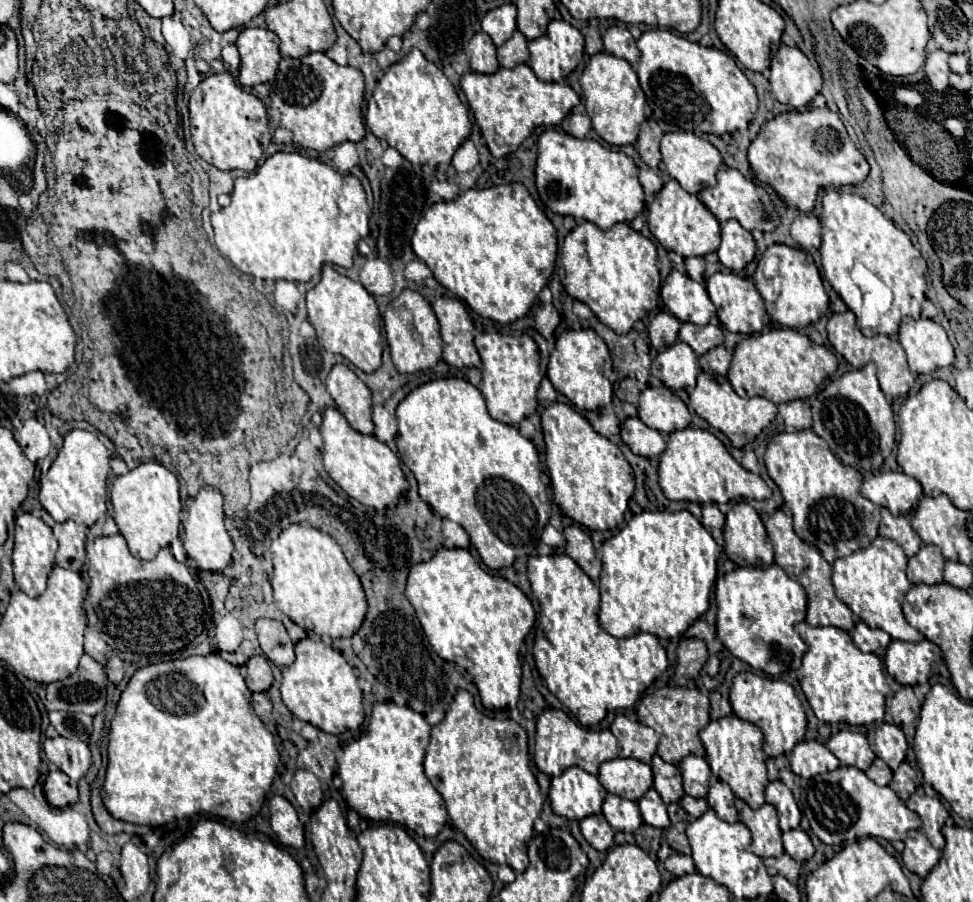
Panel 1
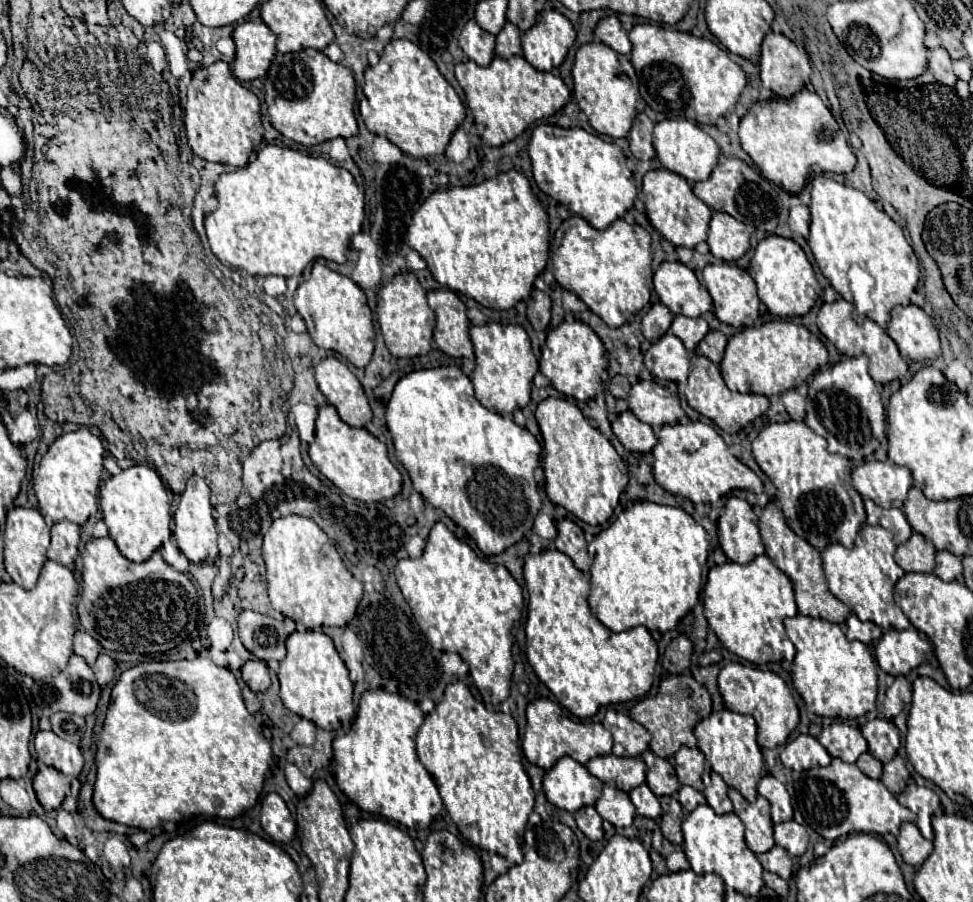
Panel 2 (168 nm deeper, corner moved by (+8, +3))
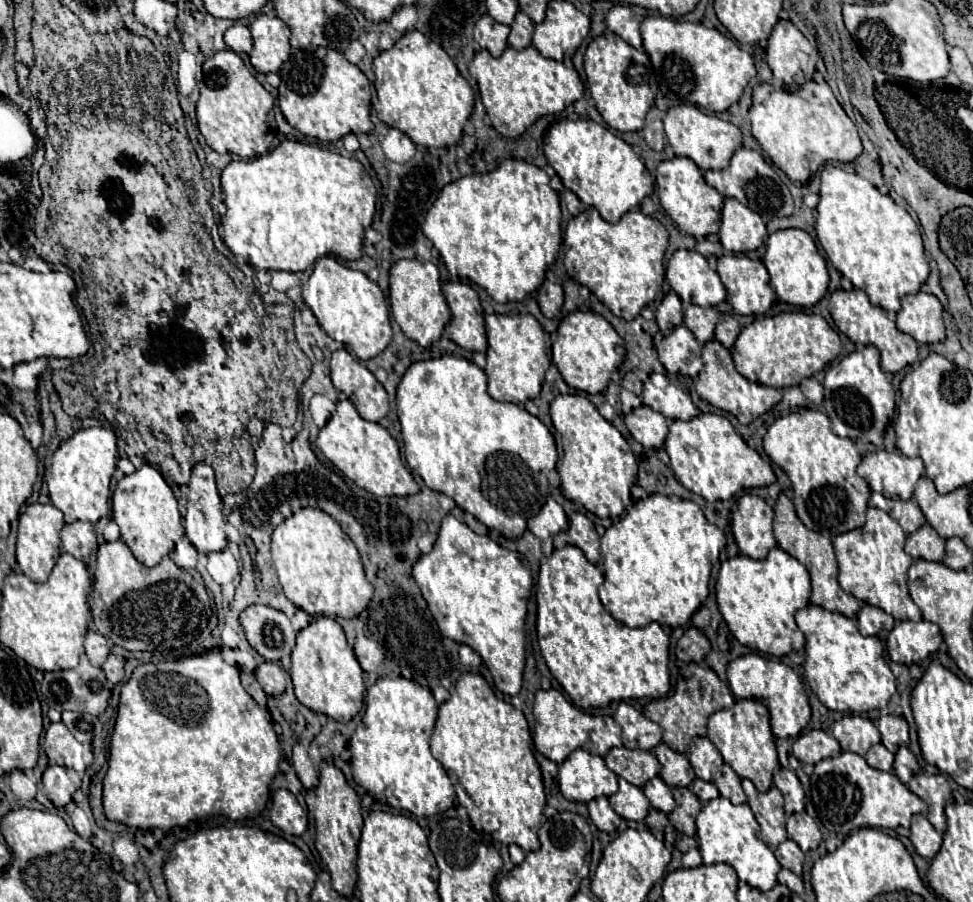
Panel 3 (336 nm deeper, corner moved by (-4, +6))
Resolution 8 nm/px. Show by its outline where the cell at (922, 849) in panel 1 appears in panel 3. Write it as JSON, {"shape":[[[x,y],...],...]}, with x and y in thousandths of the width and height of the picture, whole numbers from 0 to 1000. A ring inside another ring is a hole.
{"shape":[[[947,902],[936,907],[936,927],[934,927],[934,931],[940,938],[940,945],[945,949],[949,949],[951,953],[959,953],[961,947],[965,945],[967,936],[969,936],[969,927]]]}

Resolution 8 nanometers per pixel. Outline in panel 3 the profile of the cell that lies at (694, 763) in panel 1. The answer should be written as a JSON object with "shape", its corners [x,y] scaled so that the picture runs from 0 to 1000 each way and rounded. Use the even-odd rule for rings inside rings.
{"shape":[[[712,818],[706,840],[714,854],[714,860],[725,867],[733,867],[733,858],[745,847],[729,818]]]}

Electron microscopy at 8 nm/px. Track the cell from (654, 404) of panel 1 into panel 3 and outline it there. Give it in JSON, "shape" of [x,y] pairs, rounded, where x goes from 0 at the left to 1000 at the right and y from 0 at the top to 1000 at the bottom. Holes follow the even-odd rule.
{"shape":[[[667,415],[667,421],[661,426],[659,446],[690,466],[708,466],[718,459],[708,432],[683,415]]]}

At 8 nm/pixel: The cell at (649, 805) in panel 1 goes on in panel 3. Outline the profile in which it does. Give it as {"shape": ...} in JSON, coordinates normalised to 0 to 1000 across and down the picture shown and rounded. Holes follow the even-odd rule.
{"shape":[[[673,860],[669,867],[665,867],[661,871],[661,878],[663,878],[663,882],[665,882],[665,887],[669,889],[671,896],[675,896],[683,902],[690,902],[690,898],[694,898],[690,874],[677,860]]]}

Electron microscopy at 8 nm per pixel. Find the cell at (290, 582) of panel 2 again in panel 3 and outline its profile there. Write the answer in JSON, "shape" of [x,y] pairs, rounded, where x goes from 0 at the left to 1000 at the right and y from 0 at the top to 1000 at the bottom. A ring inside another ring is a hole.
{"shape":[[[311,563],[307,568],[303,568],[301,572],[297,572],[295,576],[291,576],[279,594],[279,614],[281,614],[281,625],[283,625],[283,632],[285,632],[293,661],[305,674],[318,678],[320,683],[365,685],[377,674],[379,665],[383,663],[384,652],[373,634],[373,625],[371,625],[365,603],[350,588],[350,583],[332,565]]]}

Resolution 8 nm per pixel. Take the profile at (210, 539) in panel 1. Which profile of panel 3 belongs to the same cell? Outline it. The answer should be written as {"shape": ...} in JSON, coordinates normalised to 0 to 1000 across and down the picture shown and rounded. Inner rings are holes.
{"shape":[[[202,514],[196,523],[194,550],[192,550],[192,570],[190,570],[190,592],[196,599],[196,603],[209,614],[227,612],[233,608],[231,579],[227,572],[227,550],[225,550],[223,539],[221,539],[219,519],[213,514]]]}

